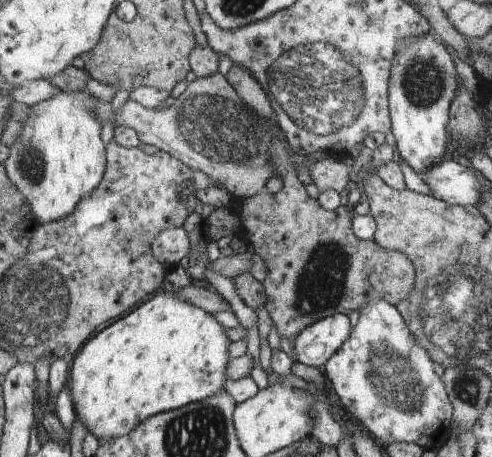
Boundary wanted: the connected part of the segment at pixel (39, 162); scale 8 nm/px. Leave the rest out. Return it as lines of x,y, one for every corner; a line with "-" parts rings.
61,87
59,92
48,98
45,101
37,103
35,106
29,107
29,116
22,123
22,129
20,135
16,138
16,141
10,146
10,155
6,160
6,169
8,175
12,178
15,186
28,198
29,205
32,206
32,211
35,213
36,219
39,224
53,222
60,218
65,218
71,215
73,210
77,208
79,200
83,197
87,197
91,194
103,180
106,170
108,169
108,151
107,145
104,141
104,126
105,123
98,117
96,113
96,107
100,102
88,89
79,89
76,91
67,91
64,87

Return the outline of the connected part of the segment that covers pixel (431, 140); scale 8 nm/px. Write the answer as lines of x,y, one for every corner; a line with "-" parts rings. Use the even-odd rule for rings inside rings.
429,31
423,35
415,34
401,37
397,42
396,52
393,53
392,66
387,83
388,115
390,118
390,130
393,135
398,160
406,162
418,176
427,173
433,165
440,164
447,134
447,112
452,98
455,97
457,86
457,72
453,66
453,60
449,52
443,47
443,43
437,35

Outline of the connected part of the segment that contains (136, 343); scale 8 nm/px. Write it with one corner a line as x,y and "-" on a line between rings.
161,289
149,302
144,302
141,306
137,307
137,310
129,311
129,314
126,314
125,318
118,318
117,322
114,322
111,326
106,326
105,330
96,334
95,337
90,338
71,361
71,374
66,387
72,394
79,422
98,440
102,438
117,438
131,434
142,422
145,422
145,420
156,414
205,400
224,390
223,386
225,386
225,384
223,384
223,382
227,379
225,377
225,366
227,366
227,362
230,360
227,346
231,343
229,338
225,336
225,329
211,316
211,313
205,312
205,310
193,306
193,304
179,300
177,296
173,296
173,293
174,292
166,292

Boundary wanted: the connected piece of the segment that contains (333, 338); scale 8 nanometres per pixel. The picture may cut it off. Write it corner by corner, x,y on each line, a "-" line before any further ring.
345,313
324,318
304,328
293,341
295,362
319,369
324,368
350,337
351,320

